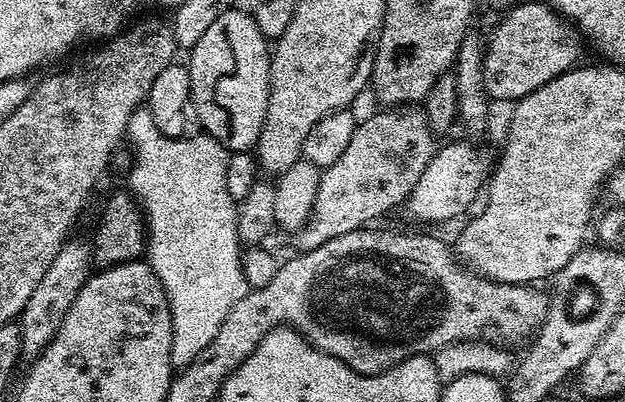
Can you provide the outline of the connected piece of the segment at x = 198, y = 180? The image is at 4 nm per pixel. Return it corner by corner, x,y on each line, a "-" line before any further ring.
148,107
137,108
125,131
131,149
128,191
135,197
145,218
147,229
147,263
159,278
171,310
173,341
171,362
174,369
186,368
219,334
223,318
231,314
231,306
251,291
243,274
243,245
237,233
238,205
227,194
227,158
229,152
213,136
167,137
152,120

